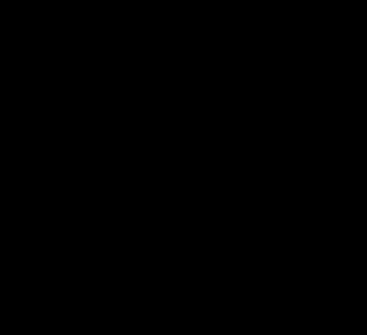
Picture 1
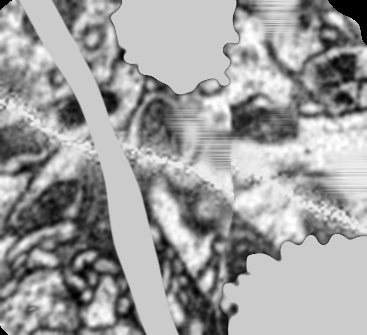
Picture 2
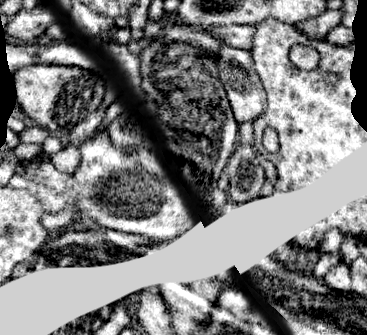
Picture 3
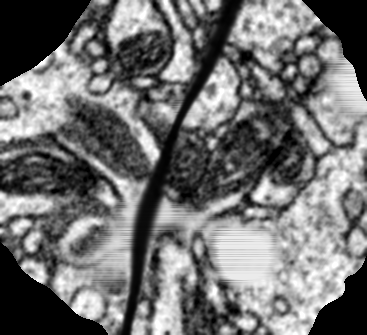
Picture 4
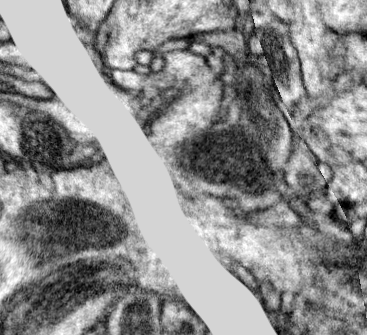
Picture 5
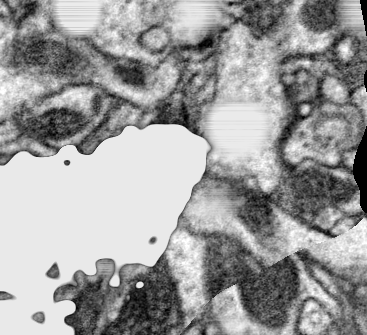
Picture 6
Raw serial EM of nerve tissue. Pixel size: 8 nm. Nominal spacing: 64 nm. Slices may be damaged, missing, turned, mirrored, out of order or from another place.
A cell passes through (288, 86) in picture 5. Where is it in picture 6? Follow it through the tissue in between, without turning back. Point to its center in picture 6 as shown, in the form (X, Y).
(65, 119)

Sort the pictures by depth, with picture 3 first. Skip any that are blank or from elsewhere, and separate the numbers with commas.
3, 4, 5, 6, 2

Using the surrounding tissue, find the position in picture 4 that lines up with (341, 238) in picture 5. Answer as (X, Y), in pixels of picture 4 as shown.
(214, 308)

